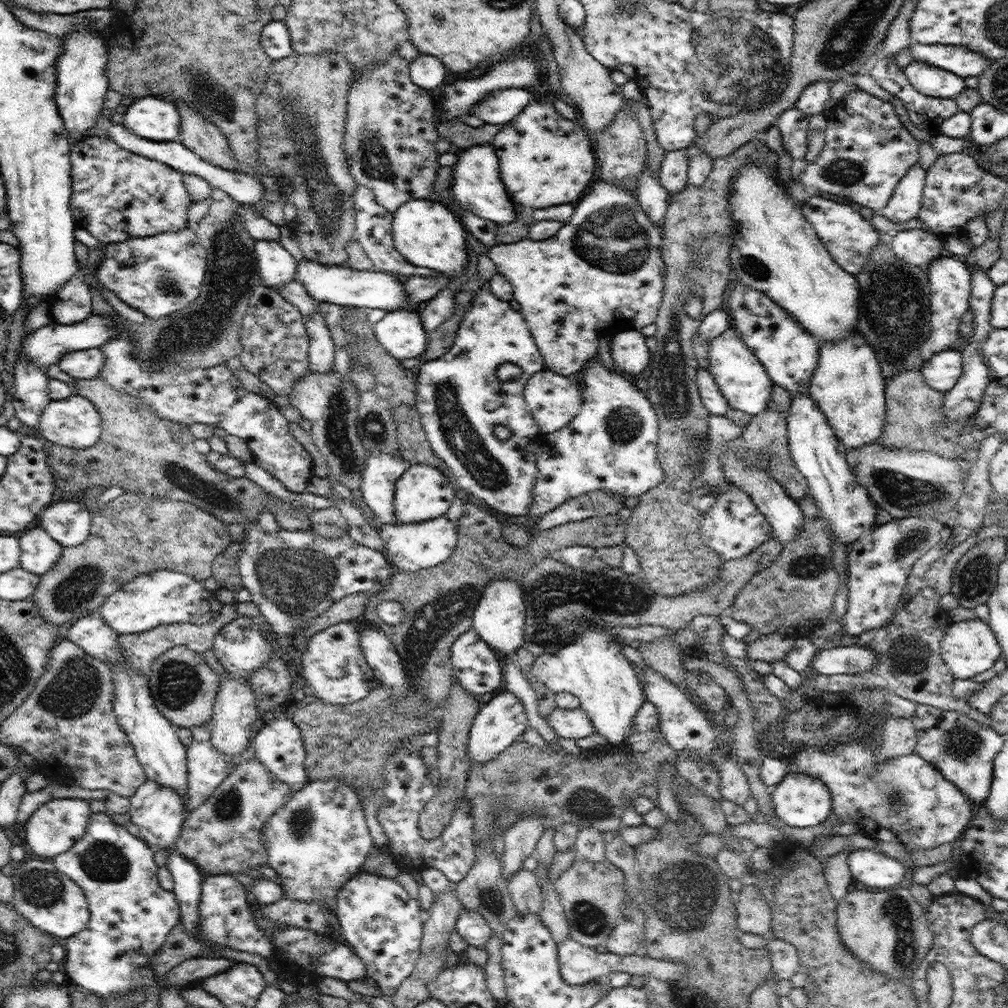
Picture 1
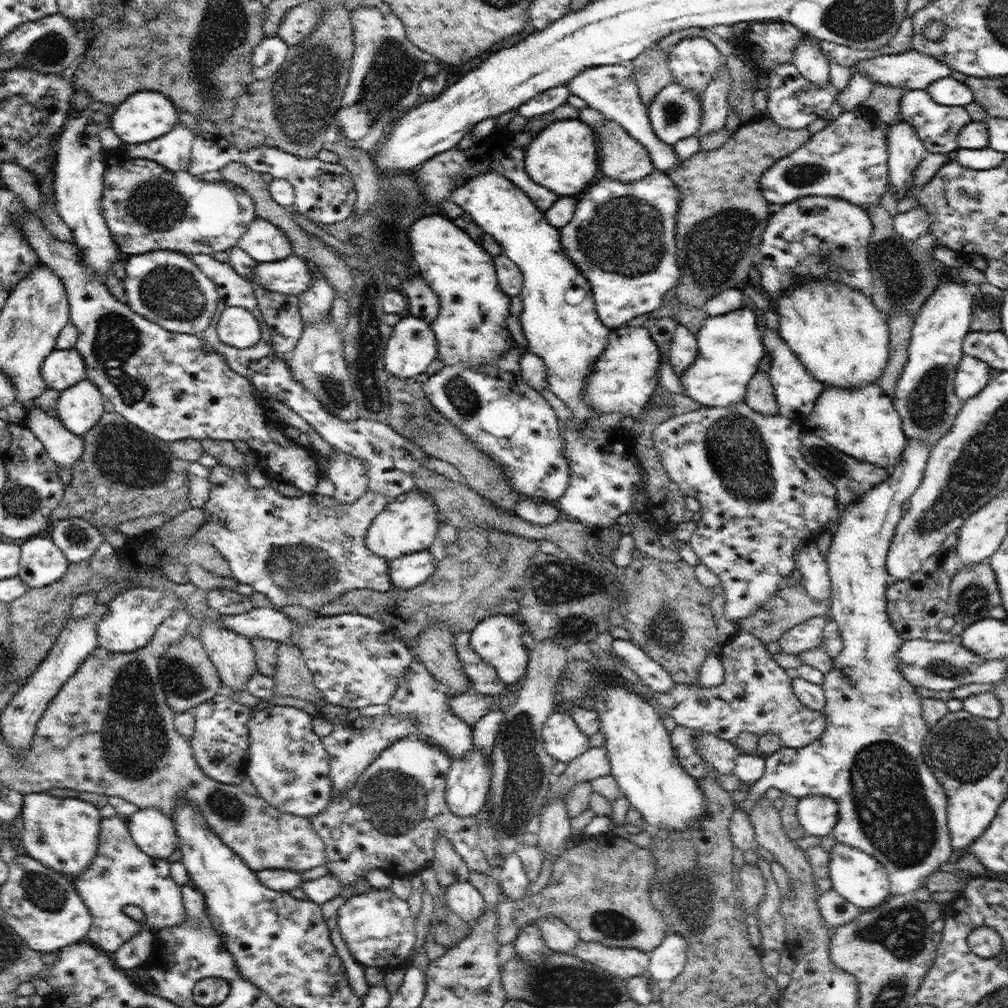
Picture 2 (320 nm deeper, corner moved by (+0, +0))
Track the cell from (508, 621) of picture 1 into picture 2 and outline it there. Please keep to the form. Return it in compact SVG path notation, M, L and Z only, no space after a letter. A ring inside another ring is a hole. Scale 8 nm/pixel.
M495 615L479 622L471 631L471 646L478 657L496 669L500 680L503 680L508 687L518 687L524 679L529 664L529 650L522 643L524 635L523 623L518 623L517 616Z

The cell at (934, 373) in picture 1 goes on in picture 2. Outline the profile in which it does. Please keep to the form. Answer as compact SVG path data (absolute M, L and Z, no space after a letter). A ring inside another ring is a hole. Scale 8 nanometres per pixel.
M966 354L958 363L954 380L954 390L962 400L976 396L990 381L993 376L991 366Z

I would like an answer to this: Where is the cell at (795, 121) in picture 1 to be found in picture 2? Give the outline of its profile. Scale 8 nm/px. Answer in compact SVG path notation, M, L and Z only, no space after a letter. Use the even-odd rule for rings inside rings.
M792 63L774 66L767 78L768 104L765 116L774 120L781 128L802 130L811 122L823 118L833 103L837 102L837 88L830 82L820 86L804 78Z

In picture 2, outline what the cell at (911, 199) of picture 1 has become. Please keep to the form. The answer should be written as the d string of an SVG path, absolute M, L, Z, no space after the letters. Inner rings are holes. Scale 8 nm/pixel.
M900 120L898 124L888 125L889 184L902 194L904 188L908 190L914 185L914 172L926 154L926 148L918 136L908 122Z

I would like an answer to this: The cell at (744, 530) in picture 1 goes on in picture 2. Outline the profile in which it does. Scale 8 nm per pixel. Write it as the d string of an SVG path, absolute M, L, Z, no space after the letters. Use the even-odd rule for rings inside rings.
M745 400L730 406L702 406L701 409L689 411L682 415L670 416L670 418L654 427L652 433L654 448L670 480L673 484L678 485L679 489L687 496L693 496L701 504L702 516L689 540L690 546L701 560L701 564L705 564L720 579L721 588L726 595L724 616L732 623L748 619L750 615L754 615L758 611L758 607L762 607L764 602L772 599L774 593L780 591L784 583L784 577L788 577L796 570L795 556L797 550L805 542L817 542L822 528L827 526L830 521L830 514L837 508L837 490L833 482L824 478L817 470L814 470L802 456L801 444L804 432L804 425L786 417L760 414L750 408Z

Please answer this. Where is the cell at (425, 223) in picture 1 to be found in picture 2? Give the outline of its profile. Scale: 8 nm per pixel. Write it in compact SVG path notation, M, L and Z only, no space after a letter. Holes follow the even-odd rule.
M426 216L412 224L408 233L412 257L421 277L438 295L438 316L431 322L437 340L437 356L445 366L463 364L481 368L499 360L515 342L506 327L506 318L510 315L510 297L501 289L497 279L495 262L486 250L476 244L462 228L452 224L442 216Z

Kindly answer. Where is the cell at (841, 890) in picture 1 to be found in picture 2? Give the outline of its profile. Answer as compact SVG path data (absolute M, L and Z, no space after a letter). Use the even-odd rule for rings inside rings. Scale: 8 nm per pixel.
M834 889L825 892L817 898L817 905L823 920L825 920L829 937L832 938L839 926L852 922L858 914L860 907L848 902Z

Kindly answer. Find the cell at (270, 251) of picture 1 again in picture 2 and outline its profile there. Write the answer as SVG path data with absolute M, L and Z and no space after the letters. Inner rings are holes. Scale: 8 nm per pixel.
M257 216L237 246L258 263L284 260L293 252L288 236L282 231L273 222Z

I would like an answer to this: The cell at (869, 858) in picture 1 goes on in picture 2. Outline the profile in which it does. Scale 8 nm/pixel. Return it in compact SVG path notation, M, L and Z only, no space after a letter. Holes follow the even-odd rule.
M838 841L829 853L829 877L832 888L848 902L860 908L870 909L889 897L891 890L889 873L871 854Z

